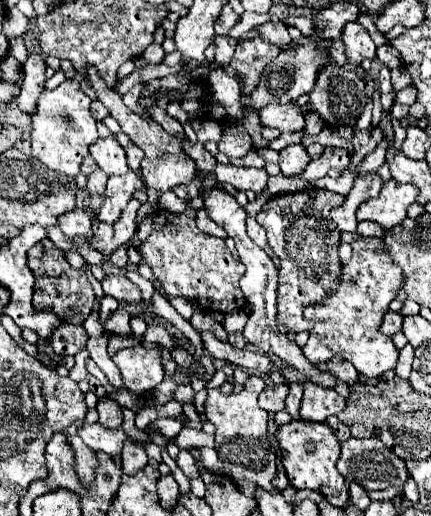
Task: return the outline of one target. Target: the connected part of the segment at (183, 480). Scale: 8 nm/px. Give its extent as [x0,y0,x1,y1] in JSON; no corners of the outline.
[161,446,190,496]

